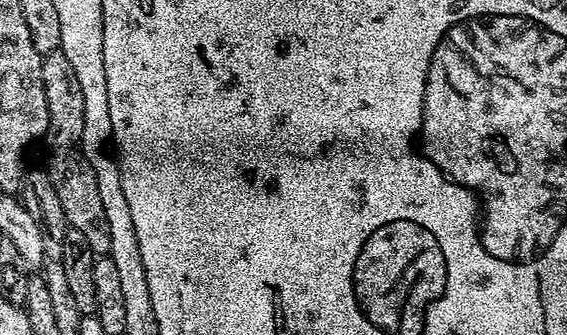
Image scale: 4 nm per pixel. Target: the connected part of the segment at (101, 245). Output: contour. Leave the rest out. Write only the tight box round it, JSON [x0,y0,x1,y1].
[42,50,110,257]

